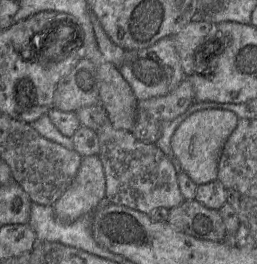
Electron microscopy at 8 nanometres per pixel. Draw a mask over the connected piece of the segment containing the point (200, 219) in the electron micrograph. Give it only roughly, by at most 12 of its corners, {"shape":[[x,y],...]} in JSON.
{"shape":[[195,199],[169,209],[167,222],[198,239],[222,241],[219,211]]}

